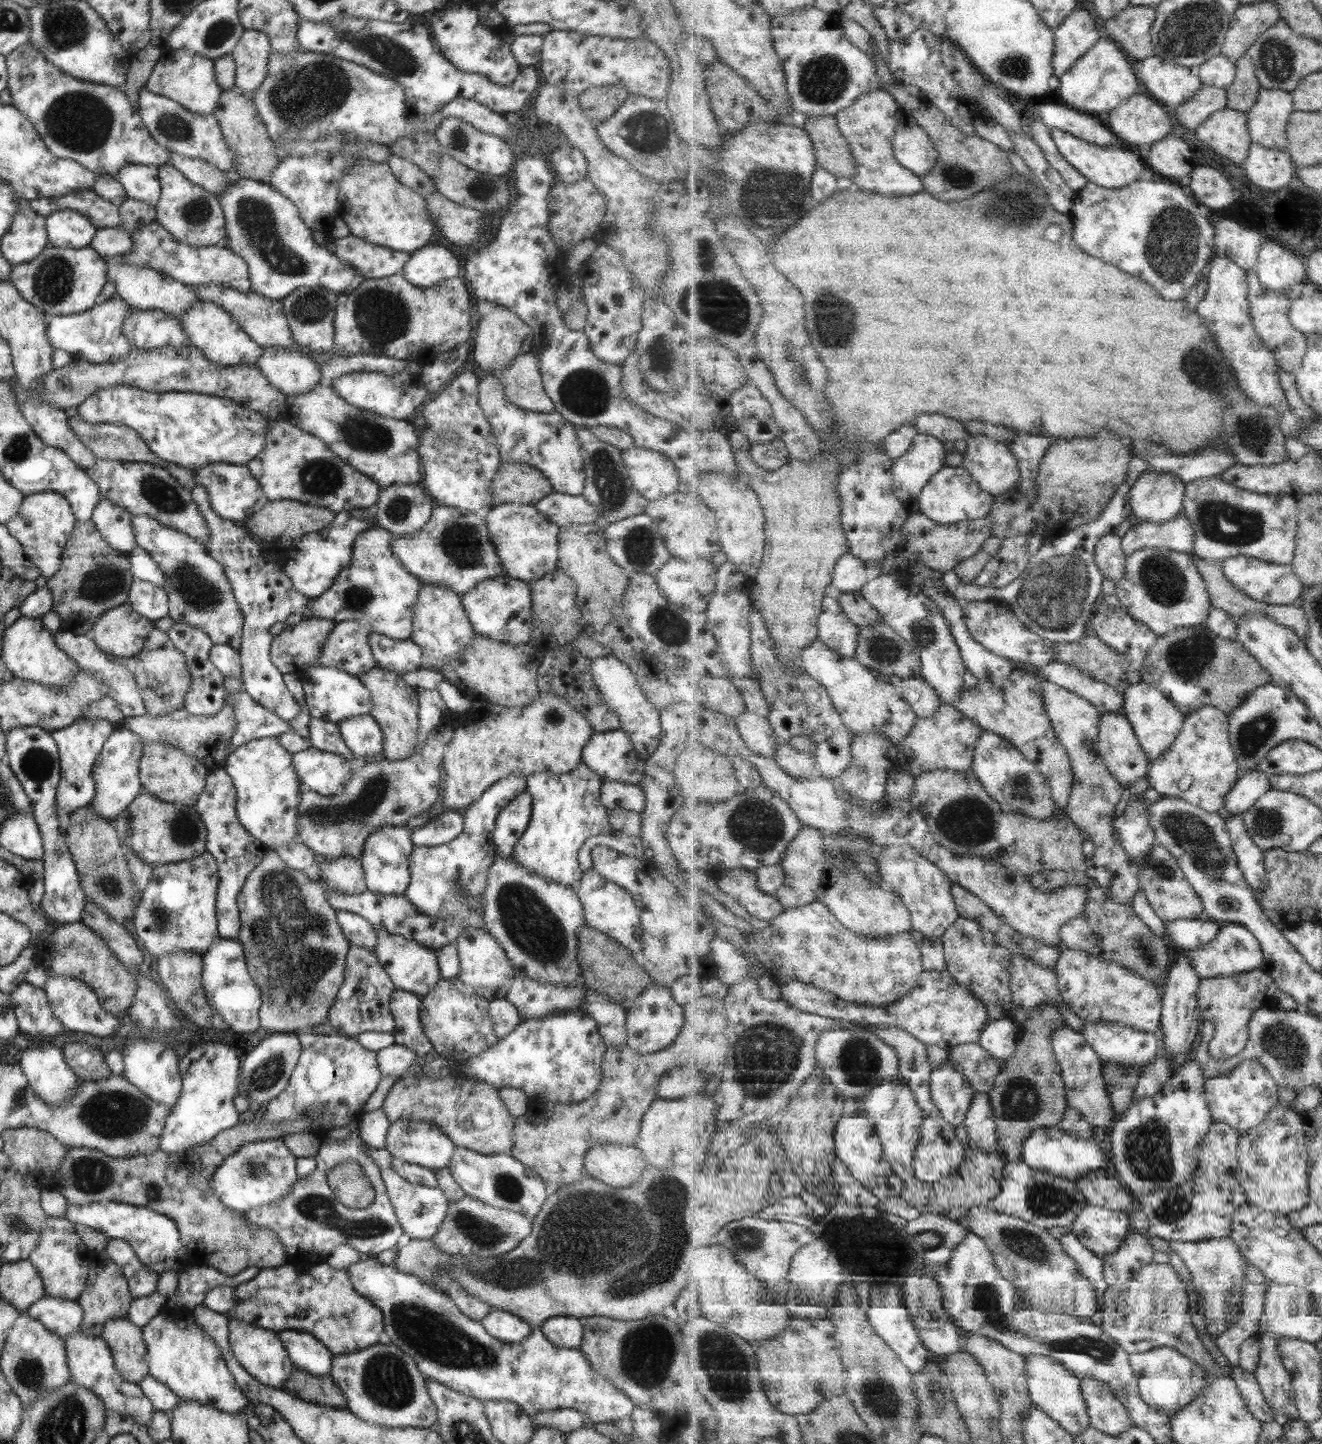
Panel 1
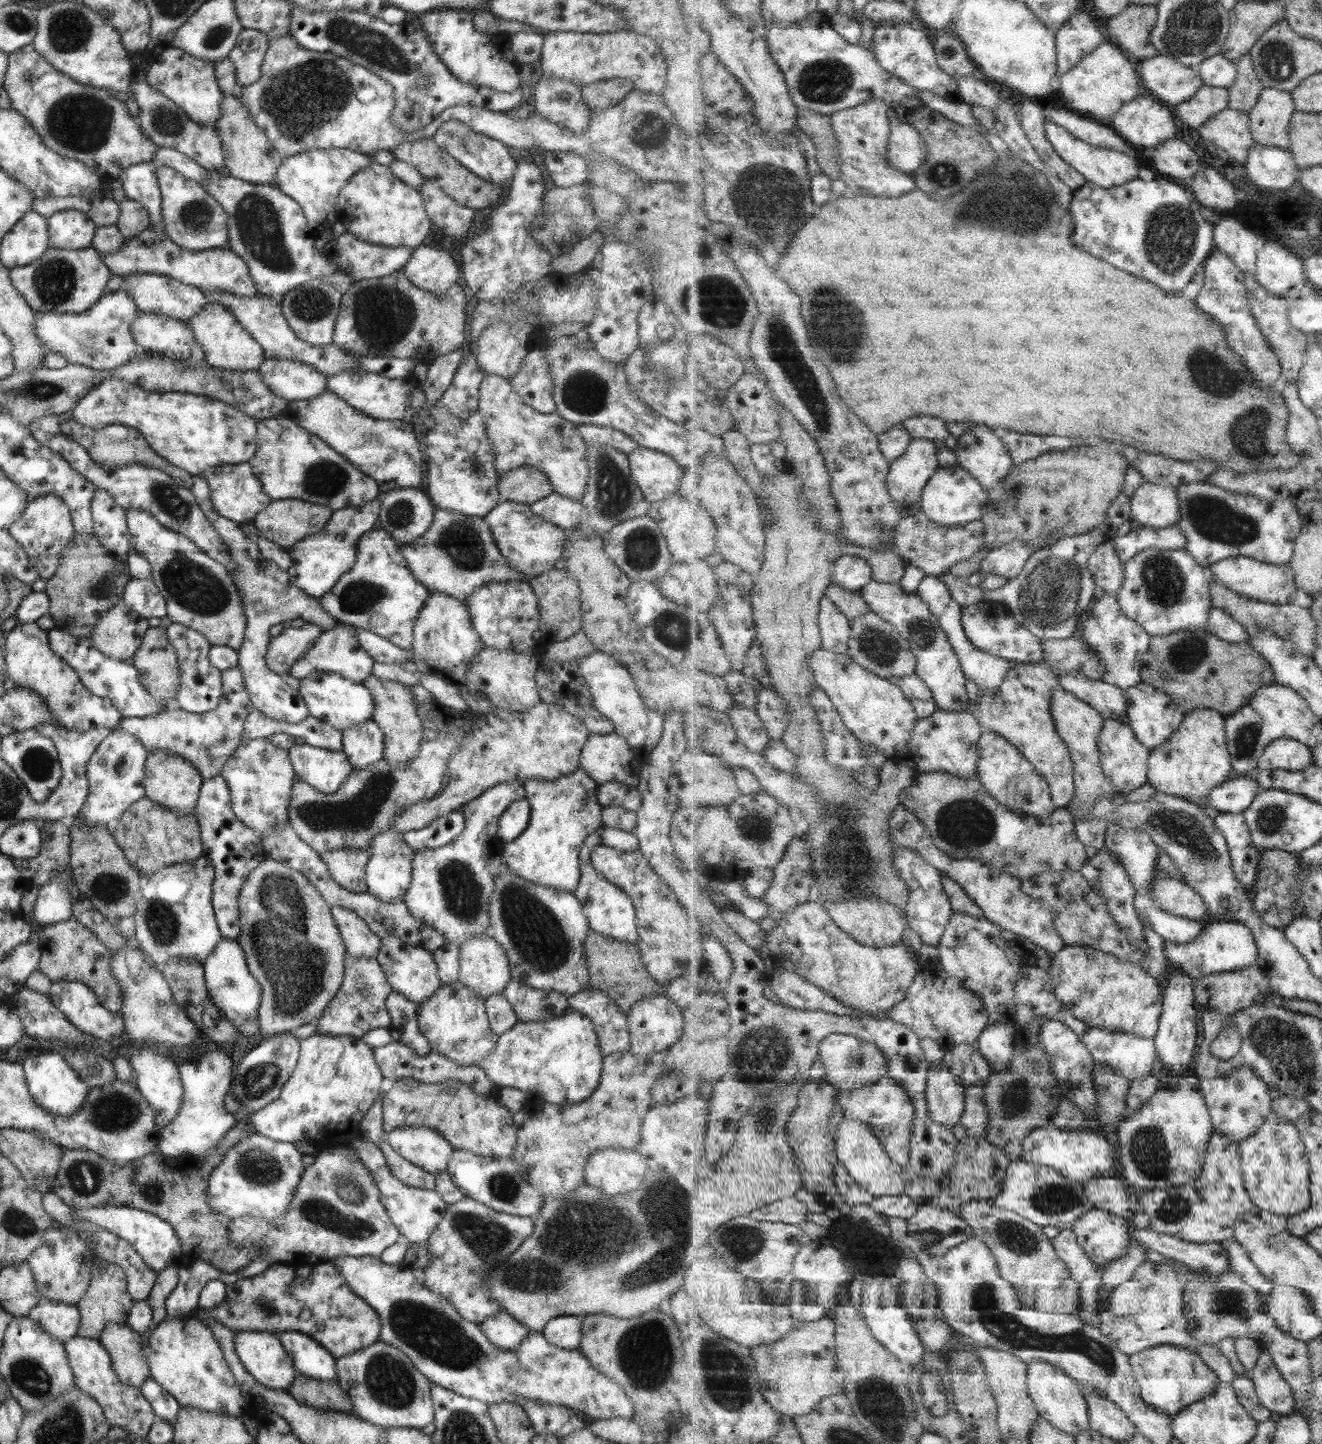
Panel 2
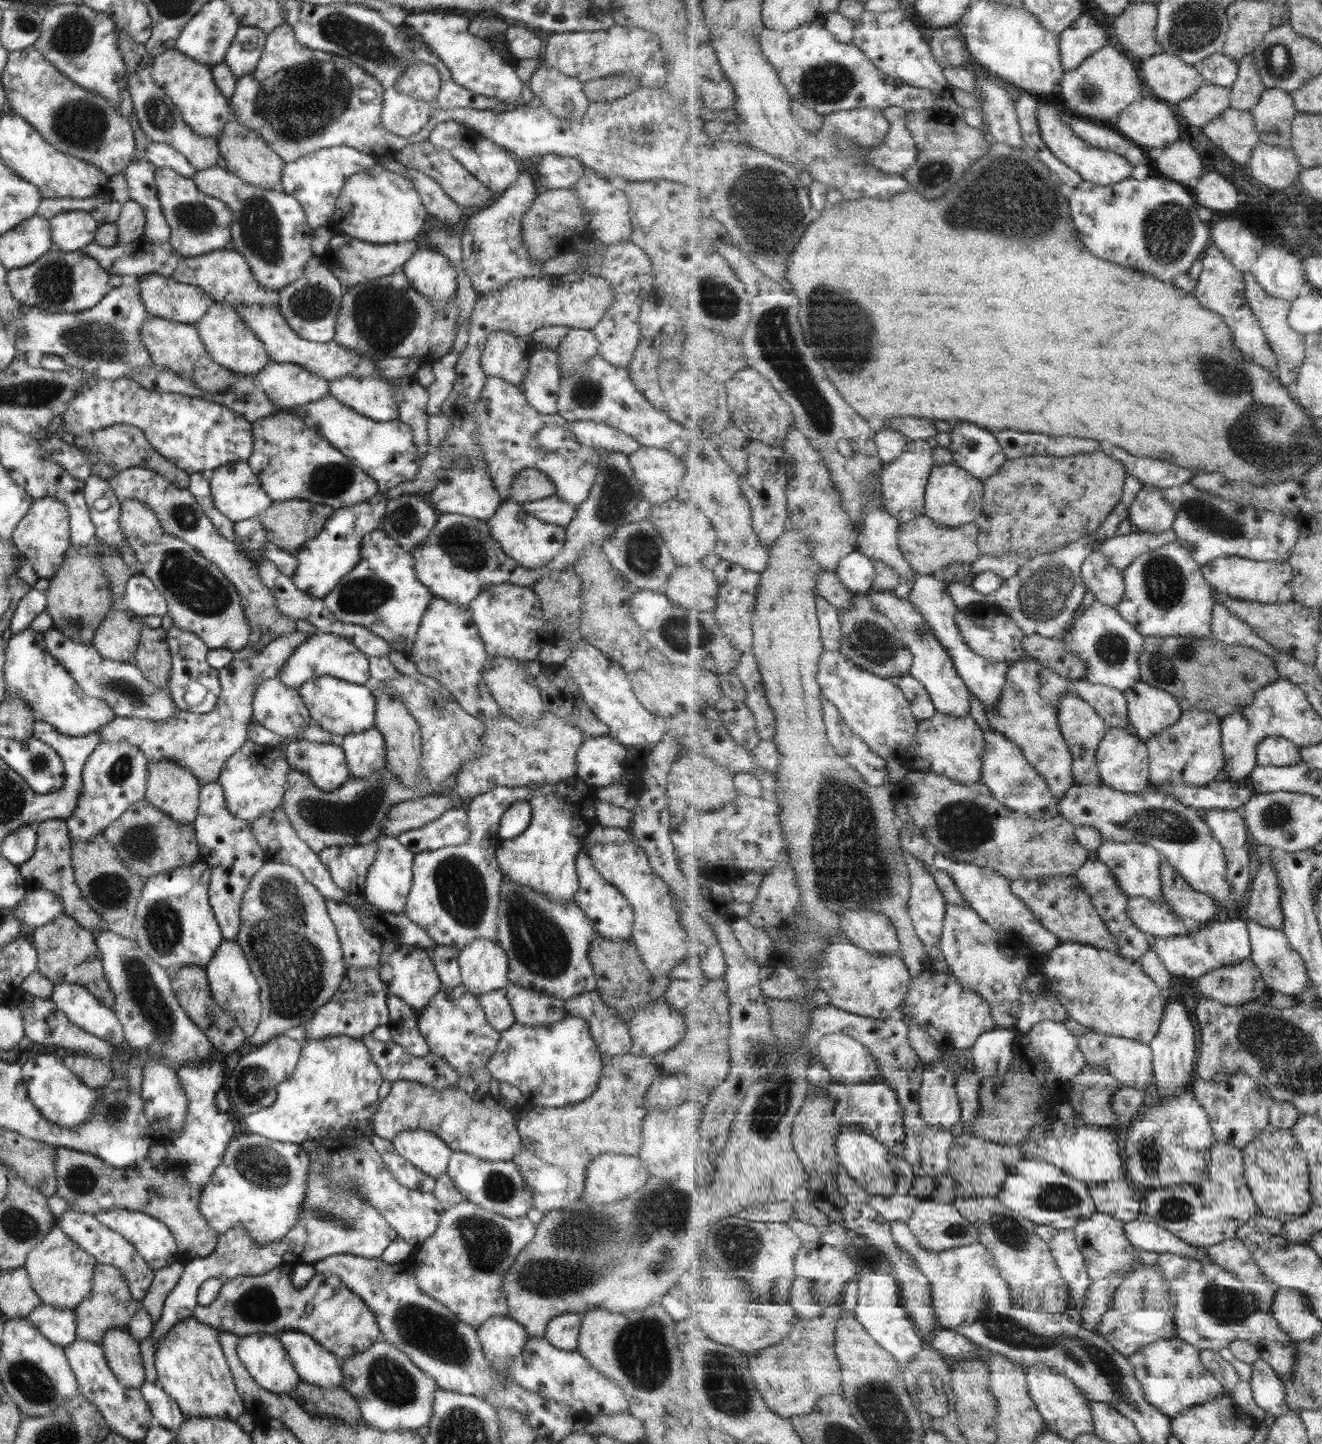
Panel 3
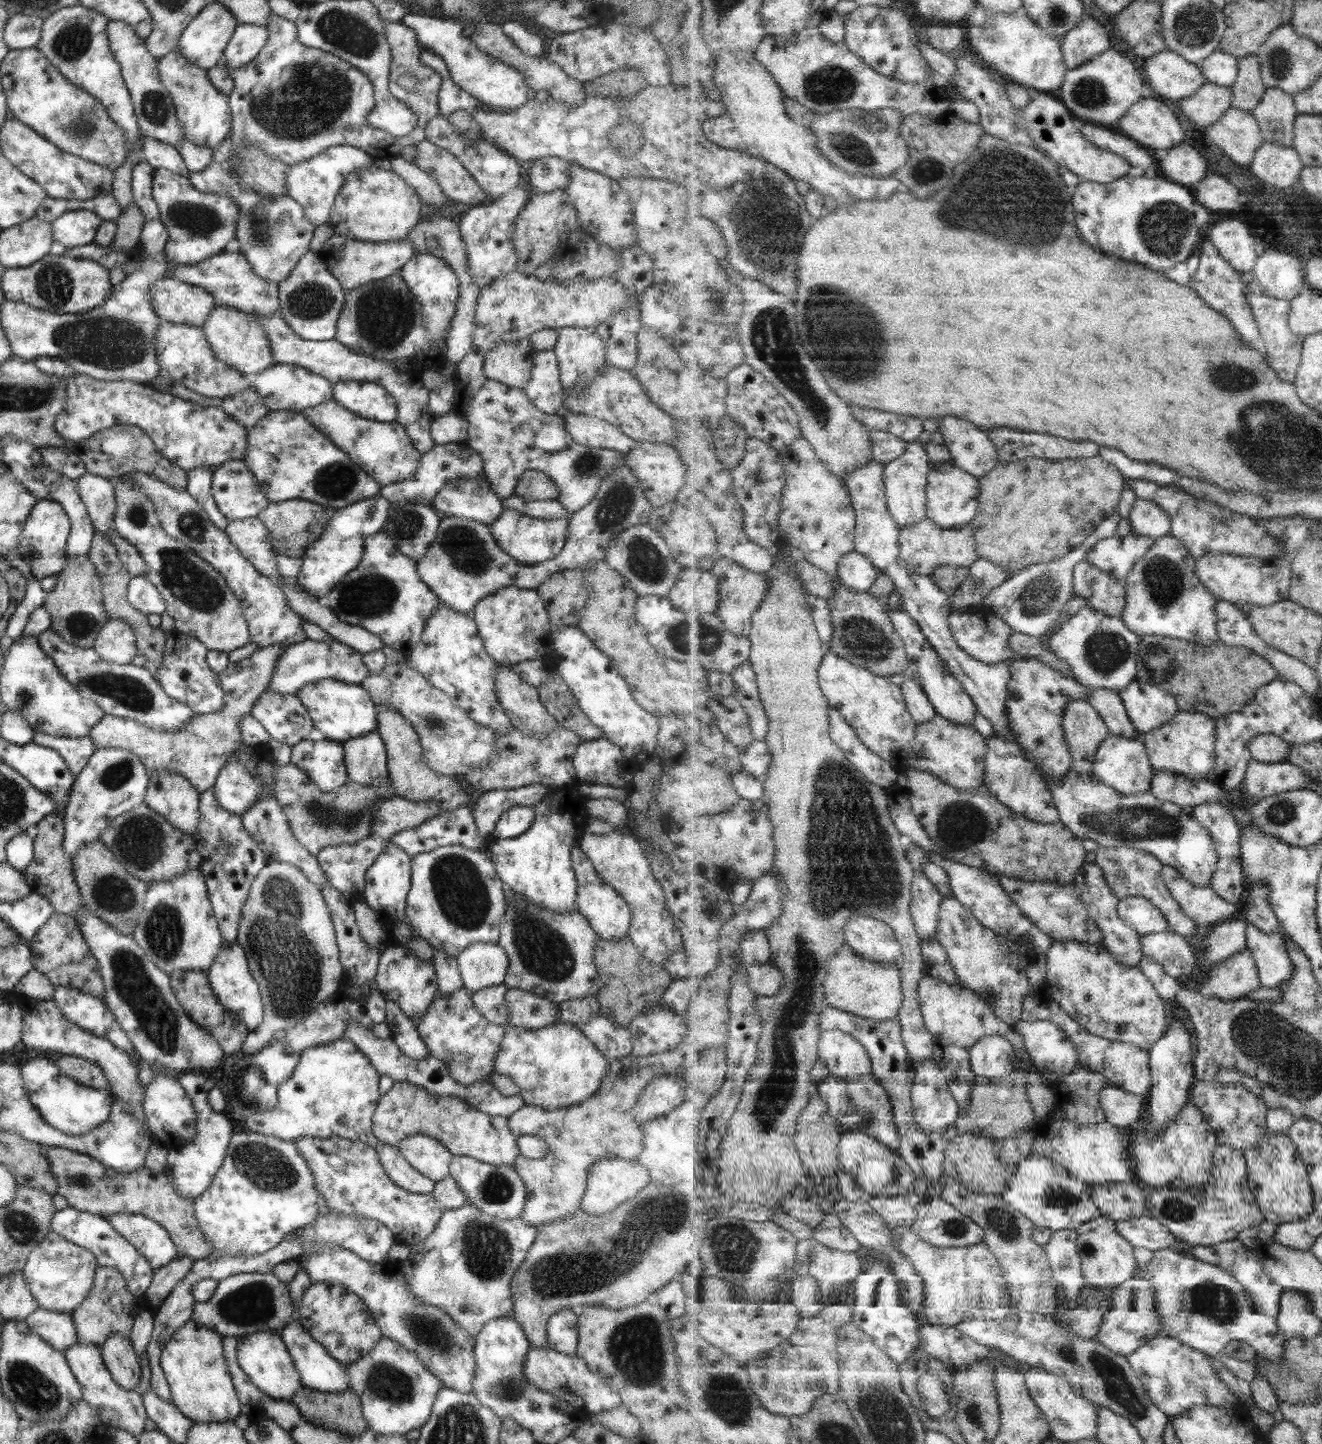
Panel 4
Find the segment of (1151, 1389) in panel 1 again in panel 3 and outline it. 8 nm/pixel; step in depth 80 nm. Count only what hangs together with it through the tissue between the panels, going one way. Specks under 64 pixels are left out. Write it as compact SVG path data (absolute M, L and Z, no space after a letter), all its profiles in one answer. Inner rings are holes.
M1161 1339L1132 1354L1128 1359L1144 1386L1147 1400L1173 1419L1188 1408L1213 1402L1226 1394L1226 1386L1207 1370L1200 1348L1181 1339Z

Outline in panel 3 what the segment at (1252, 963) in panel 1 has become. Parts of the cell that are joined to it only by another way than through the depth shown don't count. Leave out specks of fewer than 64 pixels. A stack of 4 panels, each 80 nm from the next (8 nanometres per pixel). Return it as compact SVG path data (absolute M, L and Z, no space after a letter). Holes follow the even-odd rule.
M1227 916L1201 925L1197 935L1158 936L1152 946L1174 977L1199 978L1209 971L1251 958L1251 940L1245 924L1246 919Z

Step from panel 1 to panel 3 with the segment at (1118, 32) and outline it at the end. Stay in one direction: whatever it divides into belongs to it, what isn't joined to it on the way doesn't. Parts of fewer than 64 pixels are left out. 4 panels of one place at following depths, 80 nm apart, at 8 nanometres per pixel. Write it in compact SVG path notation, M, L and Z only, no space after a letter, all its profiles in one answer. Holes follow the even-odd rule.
M1131 1L1115 20L1119 42L1133 54L1147 58L1163 53L1158 38L1158 5Z

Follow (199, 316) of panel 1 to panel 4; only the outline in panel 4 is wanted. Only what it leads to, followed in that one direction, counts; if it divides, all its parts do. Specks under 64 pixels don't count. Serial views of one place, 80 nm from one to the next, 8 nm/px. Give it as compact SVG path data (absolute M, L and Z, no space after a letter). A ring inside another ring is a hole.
M216 307L207 317L201 330L205 336L205 342L218 361L223 362L240 372L244 376L252 377L265 370L272 362L271 348L267 342L267 336L263 328L255 318L230 307Z

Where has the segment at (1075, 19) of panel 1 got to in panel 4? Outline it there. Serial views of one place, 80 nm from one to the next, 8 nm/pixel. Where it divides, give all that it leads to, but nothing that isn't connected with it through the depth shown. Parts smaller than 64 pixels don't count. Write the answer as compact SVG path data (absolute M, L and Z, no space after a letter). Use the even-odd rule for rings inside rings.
M1091 16L1061 38L1064 59L1069 69L1081 67L1111 48L1111 38L1101 22Z

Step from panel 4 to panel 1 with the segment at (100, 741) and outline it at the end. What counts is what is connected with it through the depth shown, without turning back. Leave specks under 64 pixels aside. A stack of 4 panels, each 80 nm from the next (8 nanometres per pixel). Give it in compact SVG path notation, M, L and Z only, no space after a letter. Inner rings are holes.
M305 618L295 625L287 625L270 642L271 664L281 674L301 672L313 666L320 646L335 622L319 618ZM224 677L224 701L222 707L211 716L191 715L185 709L175 709L173 712L160 715L143 715L136 717L124 717L122 726L136 734L143 744L160 742L169 747L179 749L179 751L195 757L199 763L205 766L207 771L215 771L224 765L225 751L236 725L234 712L230 702L227 700L228 694L236 692L242 688L239 679L235 677Z

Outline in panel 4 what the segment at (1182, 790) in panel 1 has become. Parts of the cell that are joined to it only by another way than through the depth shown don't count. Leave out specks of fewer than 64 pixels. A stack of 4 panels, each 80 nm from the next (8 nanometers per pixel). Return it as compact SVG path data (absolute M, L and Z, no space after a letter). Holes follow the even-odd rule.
M1180 710L1169 723L1143 734L1143 741L1150 754L1154 774L1157 771L1171 771L1173 774L1187 775L1191 780L1203 780L1211 779L1218 767L1217 736L1218 727L1214 717L1203 712Z

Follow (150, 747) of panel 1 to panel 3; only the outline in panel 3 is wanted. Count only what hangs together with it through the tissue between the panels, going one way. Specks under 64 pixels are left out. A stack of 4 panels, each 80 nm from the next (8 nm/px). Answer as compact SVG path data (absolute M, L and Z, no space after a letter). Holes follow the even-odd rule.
M169 761L147 764L144 801L169 817L171 821L181 825L189 825L189 827L193 825L193 821L197 817L199 790L197 778L193 777L187 769L177 766L175 763L169 763Z

